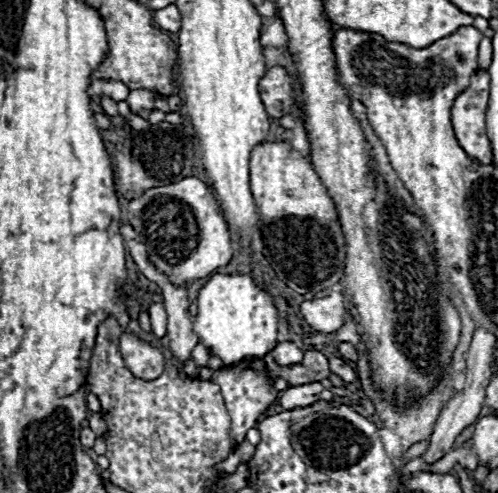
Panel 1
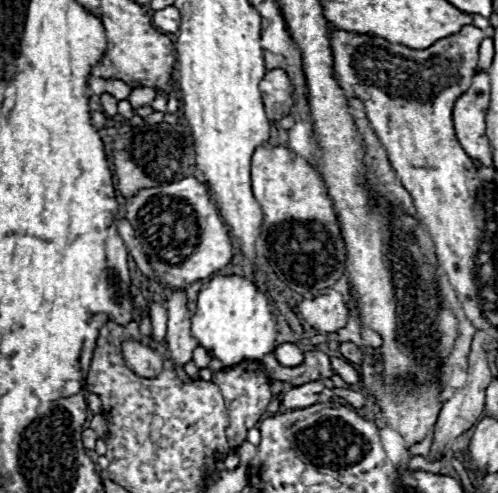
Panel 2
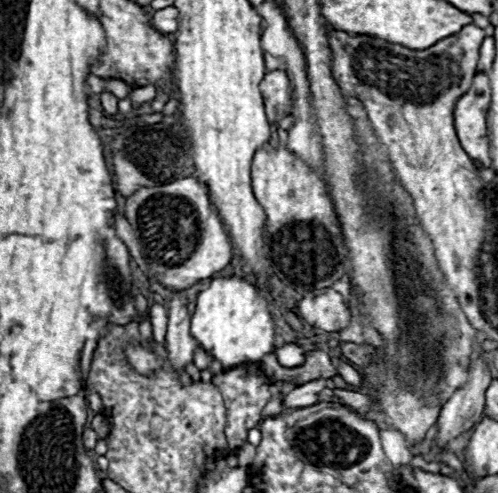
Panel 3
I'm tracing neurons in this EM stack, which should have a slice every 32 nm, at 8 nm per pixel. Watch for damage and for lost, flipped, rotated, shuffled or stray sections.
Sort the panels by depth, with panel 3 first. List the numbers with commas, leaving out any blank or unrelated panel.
3, 2, 1

